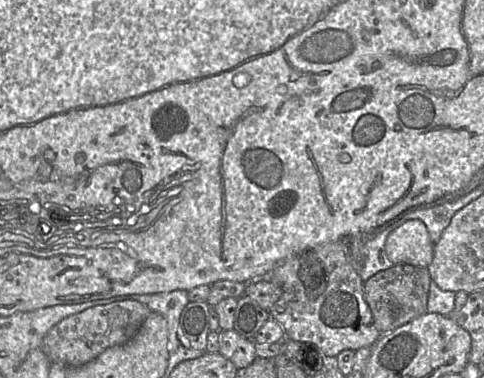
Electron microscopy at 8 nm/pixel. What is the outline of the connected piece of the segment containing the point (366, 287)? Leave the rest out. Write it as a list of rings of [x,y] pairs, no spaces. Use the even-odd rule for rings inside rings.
[[[394,264],[379,271],[363,284],[364,298],[371,310],[374,325],[381,334],[389,333],[427,313],[427,302],[432,279],[427,267]]]

